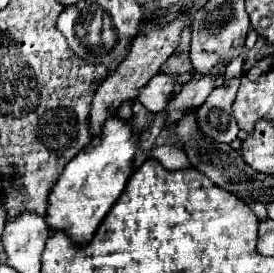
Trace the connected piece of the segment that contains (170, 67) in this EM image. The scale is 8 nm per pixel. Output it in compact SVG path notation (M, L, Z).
M188 26L184 30L184 38L182 42L178 44L178 48L174 50L174 54L170 56L170 60L166 64L162 64L160 72L166 72L170 76L180 76L180 74L186 74L190 72L190 58L188 58L188 50L190 50L190 38L188 36Z

